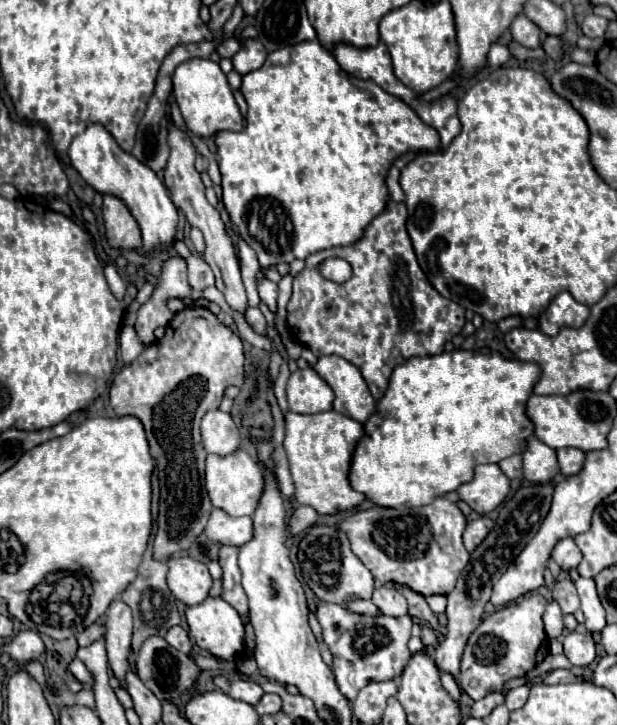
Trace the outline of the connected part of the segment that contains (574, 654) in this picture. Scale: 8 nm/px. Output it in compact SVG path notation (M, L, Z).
M569 632L563 640L565 656L573 666L589 666L595 660L595 640L591 634Z

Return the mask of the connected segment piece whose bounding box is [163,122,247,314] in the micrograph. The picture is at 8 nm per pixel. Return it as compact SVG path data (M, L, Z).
M169 122L169 146L171 146L171 156L169 156L169 162L167 162L167 168L165 168L165 178L163 178L163 182L169 190L169 196L171 196L173 204L187 216L189 224L197 226L203 232L205 242L207 242L203 258L211 266L211 270L215 272L215 278L217 278L215 286L223 292L227 304L233 310L243 314L247 310L247 296L245 296L245 288L243 288L243 282L241 282L241 270L239 270L239 260L237 260L233 242L231 242L231 238L225 230L225 224L221 220L219 212L205 198L205 186L201 182L199 172L195 170L197 152L193 148L191 140L185 136L185 132L175 128L173 122Z

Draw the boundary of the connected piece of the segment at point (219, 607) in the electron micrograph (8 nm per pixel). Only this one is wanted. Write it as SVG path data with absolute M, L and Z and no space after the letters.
M209 596L205 602L201 602L197 606L189 606L185 610L185 616L187 616L189 632L201 650L205 650L221 660L237 660L243 656L243 652L245 652L245 642L243 642L245 628L243 628L241 616L237 614L237 610L229 602L225 602L223 598Z

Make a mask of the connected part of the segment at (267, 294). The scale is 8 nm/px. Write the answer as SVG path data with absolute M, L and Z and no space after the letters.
M263 278L263 282L259 282L259 296L261 296L261 302L267 304L267 308L275 314L277 312L277 284Z

